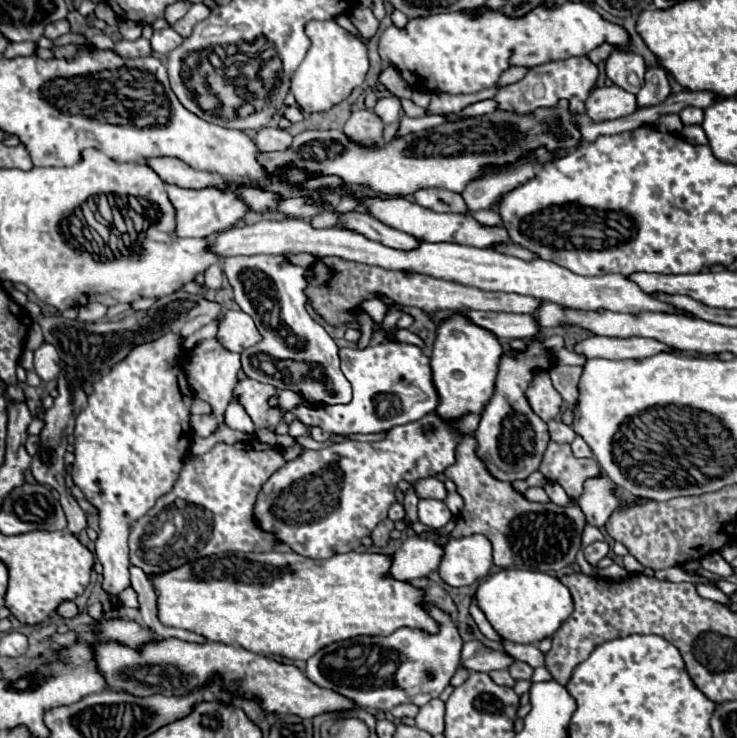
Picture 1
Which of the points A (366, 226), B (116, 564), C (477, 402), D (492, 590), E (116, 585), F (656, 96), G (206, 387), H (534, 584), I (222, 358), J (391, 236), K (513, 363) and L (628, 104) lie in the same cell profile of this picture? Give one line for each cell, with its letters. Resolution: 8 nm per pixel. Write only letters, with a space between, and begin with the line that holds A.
A J
B E
C
D H
F
G I
K
L

